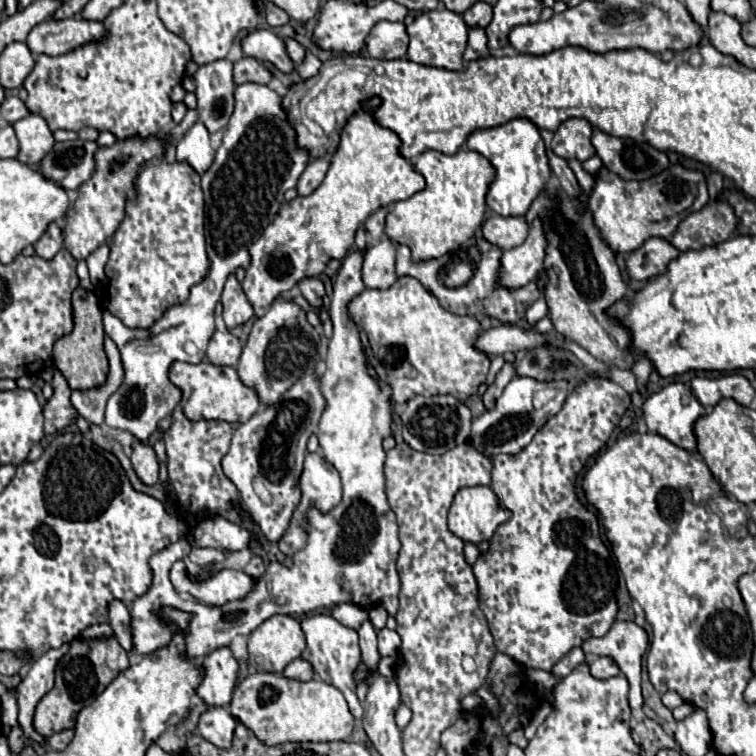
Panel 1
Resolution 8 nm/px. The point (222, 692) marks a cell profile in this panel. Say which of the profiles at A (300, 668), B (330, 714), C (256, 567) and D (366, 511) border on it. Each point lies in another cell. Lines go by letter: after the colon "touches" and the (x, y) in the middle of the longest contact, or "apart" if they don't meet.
A: apart
B: touches (233, 691)
C: apart
D: touches (210, 651)

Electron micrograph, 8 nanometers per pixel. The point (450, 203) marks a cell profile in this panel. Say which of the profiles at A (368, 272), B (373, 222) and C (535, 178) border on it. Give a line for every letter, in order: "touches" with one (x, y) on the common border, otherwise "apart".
A: touches (390, 239)
B: touches (384, 221)
C: touches (491, 165)

